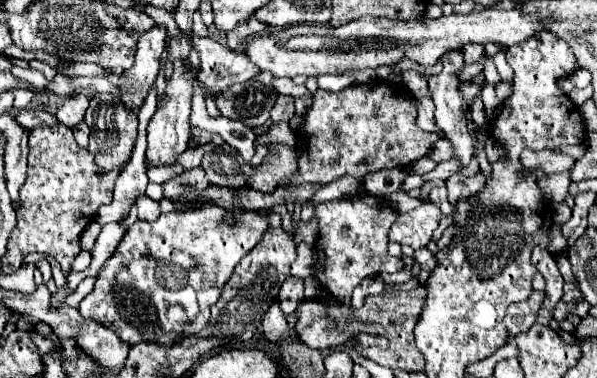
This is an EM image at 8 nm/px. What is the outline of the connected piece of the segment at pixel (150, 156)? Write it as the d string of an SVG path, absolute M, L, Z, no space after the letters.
M177 61L175 73L171 81L167 83L167 95L161 101L157 113L153 115L149 127L147 127L147 163L153 167L169 167L177 161L177 157L187 149L187 141L191 137L191 125L189 125L189 113L191 113L191 95L193 95L193 73L189 61Z

